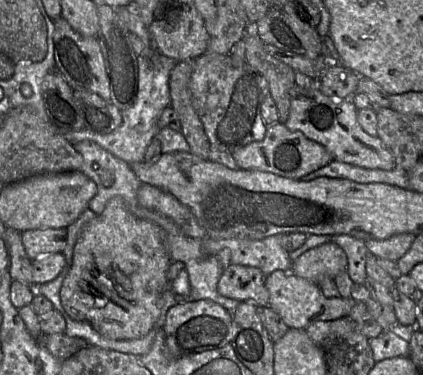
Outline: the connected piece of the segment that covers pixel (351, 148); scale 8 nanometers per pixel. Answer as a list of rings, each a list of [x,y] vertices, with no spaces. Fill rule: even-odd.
[[[316,82],[312,87],[294,85],[291,88],[289,116],[283,125],[288,130],[299,131],[308,139],[324,146],[332,155],[333,160],[366,169],[392,170],[396,166],[393,154],[382,140],[378,136],[371,136],[364,131],[358,122],[358,109],[354,103],[351,100],[336,100],[324,95],[316,86]]]

